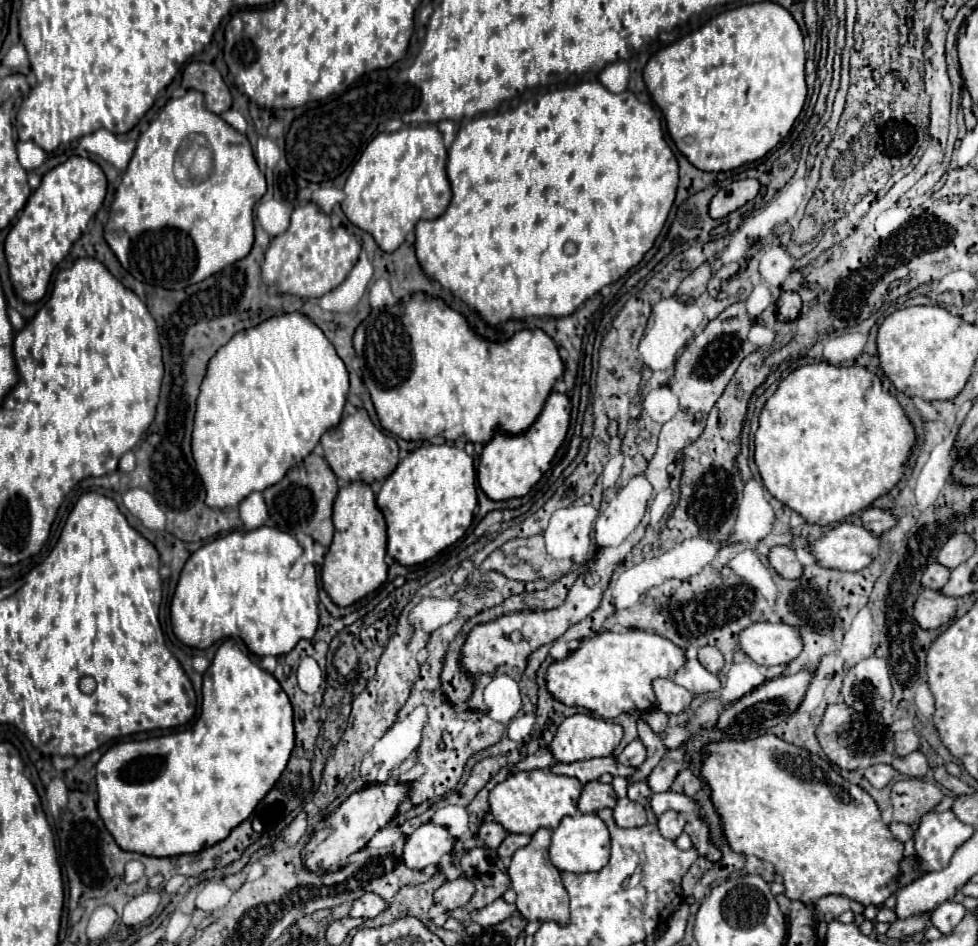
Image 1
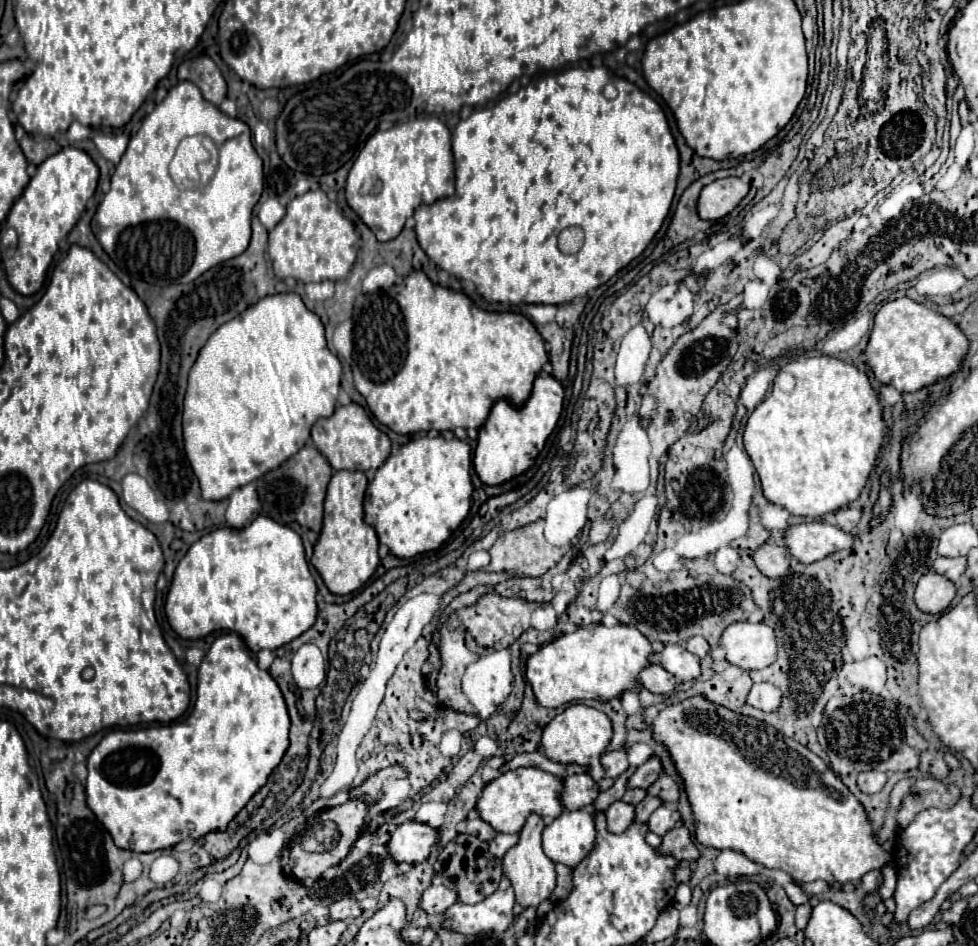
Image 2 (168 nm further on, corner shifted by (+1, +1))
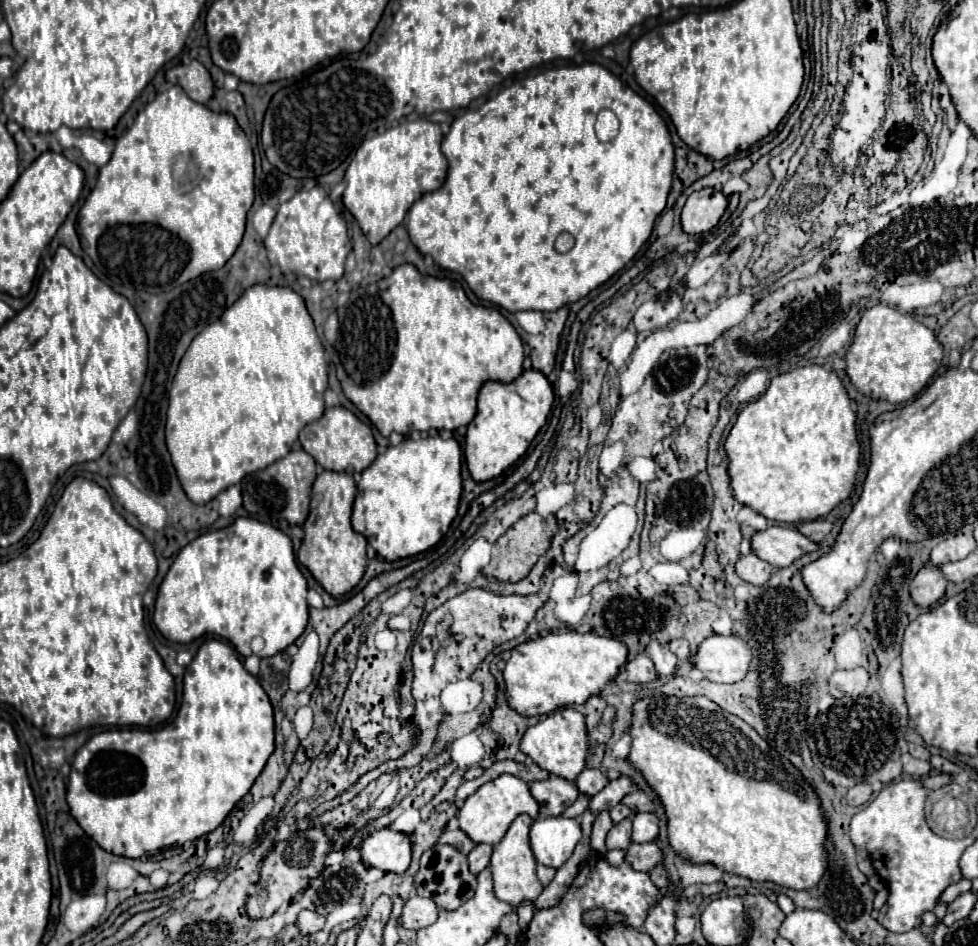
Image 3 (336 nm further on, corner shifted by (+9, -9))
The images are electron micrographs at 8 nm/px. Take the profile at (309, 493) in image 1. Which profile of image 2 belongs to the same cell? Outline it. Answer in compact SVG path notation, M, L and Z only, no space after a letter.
M312 444L304 446L296 456L292 456L280 468L276 468L274 472L268 472L266 476L262 476L256 482L264 514L268 514L274 520L284 520L284 512L286 512L292 518L296 518L300 526L306 526L308 530L320 532L322 530L322 518L324 518L326 488L328 488L332 474L334 472L332 472L328 460Z

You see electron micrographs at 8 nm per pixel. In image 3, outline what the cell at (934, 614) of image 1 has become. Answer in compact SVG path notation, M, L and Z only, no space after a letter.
M926 564L910 582L910 594L918 606L932 606L940 598L944 598L946 586L948 586L948 580L944 578L942 570L938 566Z

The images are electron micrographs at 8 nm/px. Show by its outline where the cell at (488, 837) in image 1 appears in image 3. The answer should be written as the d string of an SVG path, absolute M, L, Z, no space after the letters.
M452 830L452 832L444 832L442 836L440 836L440 840L438 842L442 842L442 844L450 844L450 846L454 846L456 850L460 850L462 854L468 854L476 844L462 832L462 830Z

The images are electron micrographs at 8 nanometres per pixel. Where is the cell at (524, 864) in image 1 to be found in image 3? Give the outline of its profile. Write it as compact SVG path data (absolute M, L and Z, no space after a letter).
M520 814L504 834L504 838L494 846L492 858L490 858L490 870L494 878L494 894L498 900L508 902L512 906L518 906L522 900L536 900L542 892L542 884L536 878L536 860L530 850L528 832L532 826L532 818L528 814Z

